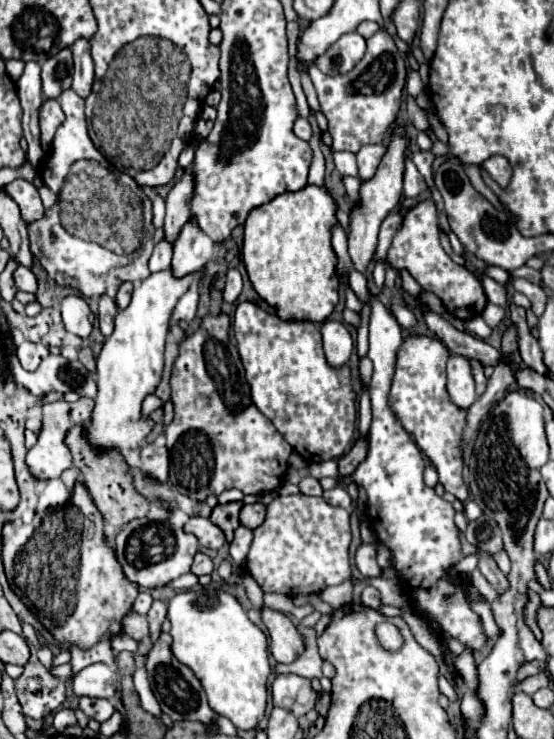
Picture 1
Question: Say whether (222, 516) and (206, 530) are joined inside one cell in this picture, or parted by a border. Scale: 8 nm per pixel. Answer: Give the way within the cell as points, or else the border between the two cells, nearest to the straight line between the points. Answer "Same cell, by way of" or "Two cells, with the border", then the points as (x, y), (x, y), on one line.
Two cells, with the border (210, 518), (210, 521), (212, 521), (214, 525), (217, 525), (224, 532), (227, 541)

